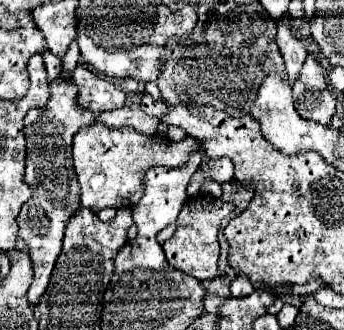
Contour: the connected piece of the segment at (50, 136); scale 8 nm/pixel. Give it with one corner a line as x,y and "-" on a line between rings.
61,74
55,82
51,82
49,102
43,108
33,108
25,116
25,140
27,140
25,178
33,190
33,196
27,204
23,204
17,216
17,224
19,236
29,246
29,256
35,272
35,280
27,292
27,298
33,306
41,300
41,296
47,290
53,266
61,252
65,224
69,216
81,206
77,174
71,164
71,140
81,126
91,126
95,122
95,114
91,110
85,110
77,102
77,98
79,98
77,84

